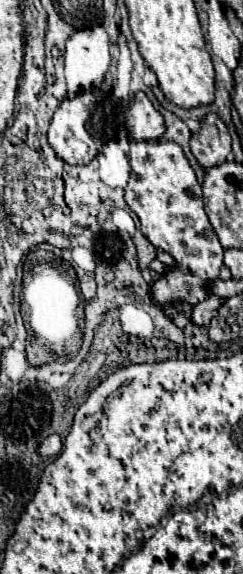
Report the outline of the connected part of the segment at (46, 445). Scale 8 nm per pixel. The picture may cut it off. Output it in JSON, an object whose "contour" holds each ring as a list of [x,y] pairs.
{"contour":[[[51,434],[37,446],[37,454],[41,456],[57,456],[61,452],[61,438],[57,434]]]}

